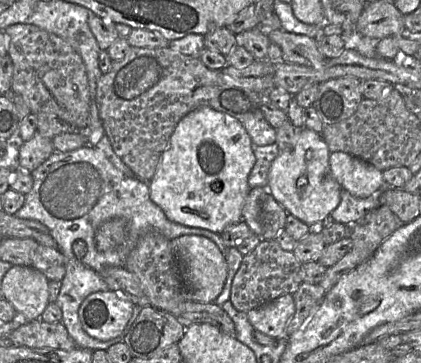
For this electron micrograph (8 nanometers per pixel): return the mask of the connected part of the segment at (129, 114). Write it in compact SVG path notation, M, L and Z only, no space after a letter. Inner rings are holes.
M131 46L122 60L112 61L110 70L101 75L97 84L96 100L99 117L115 153L140 181L151 181L175 127L185 115L200 107L210 107L243 123L249 113L261 107L266 94L246 88L239 81L223 74L222 71L208 69L200 58L182 54L170 47Z

